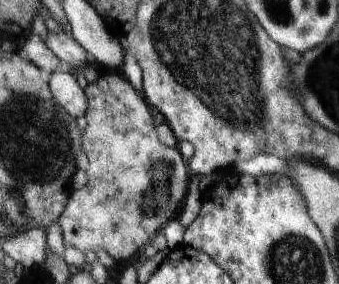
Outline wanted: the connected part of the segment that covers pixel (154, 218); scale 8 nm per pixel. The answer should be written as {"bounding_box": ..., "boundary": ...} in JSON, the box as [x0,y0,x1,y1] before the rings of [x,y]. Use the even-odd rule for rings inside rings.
{"bounding_box":[58,71,188,264],"boundary":[[[116,71],[99,75],[97,81],[88,83],[86,89],[89,104],[85,113],[87,126],[83,148],[90,163],[86,171],[88,182],[82,189],[72,193],[58,224],[65,247],[73,246],[82,252],[88,249],[104,250],[117,262],[128,264],[128,259],[132,259],[134,253],[144,247],[162,229],[162,225],[176,215],[178,205],[186,197],[188,169],[178,153],[178,147],[170,149],[156,137],[152,115],[148,113],[150,107],[126,81],[122,81],[122,75],[118,77]]]}

